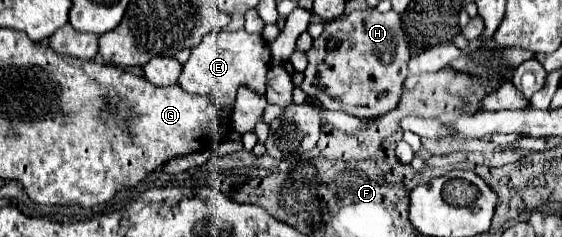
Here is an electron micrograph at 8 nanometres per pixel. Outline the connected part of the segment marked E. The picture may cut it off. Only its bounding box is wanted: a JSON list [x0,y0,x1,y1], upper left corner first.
[179,29,271,107]

